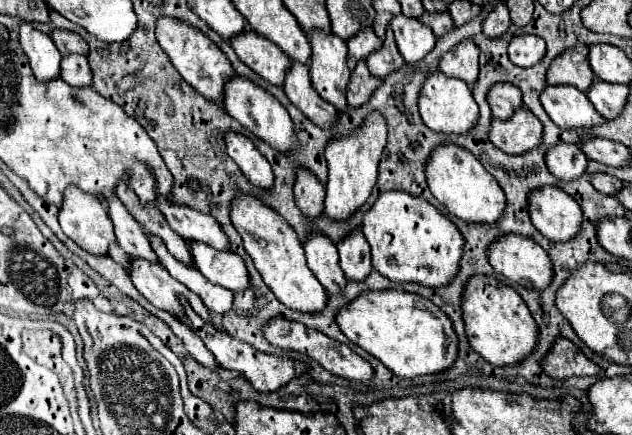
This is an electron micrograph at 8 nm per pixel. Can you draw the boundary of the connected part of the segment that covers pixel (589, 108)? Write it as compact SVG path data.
M548 85L540 95L540 103L560 129L590 129L606 123L592 101L588 101L586 93L574 87Z

